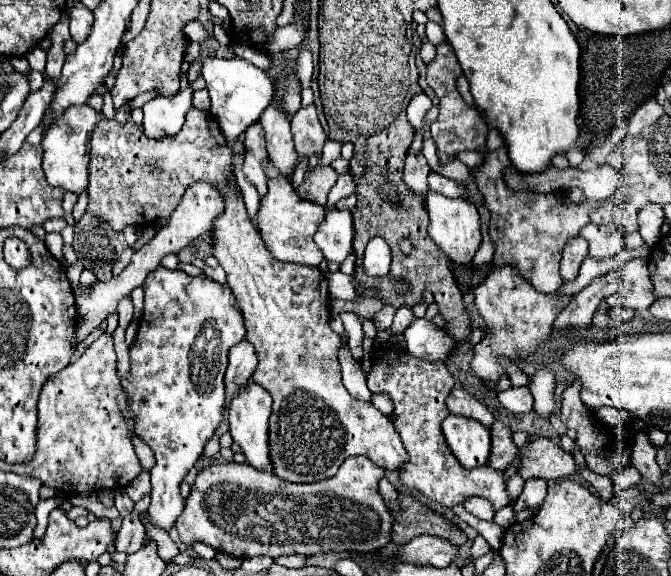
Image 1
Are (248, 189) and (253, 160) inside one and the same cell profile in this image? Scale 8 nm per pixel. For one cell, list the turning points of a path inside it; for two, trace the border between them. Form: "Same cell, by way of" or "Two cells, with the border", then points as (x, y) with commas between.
Two cells, with the border (245, 153), (244, 169), (242, 171), (244, 171), (246, 179), (256, 187), (258, 195), (262, 198)

